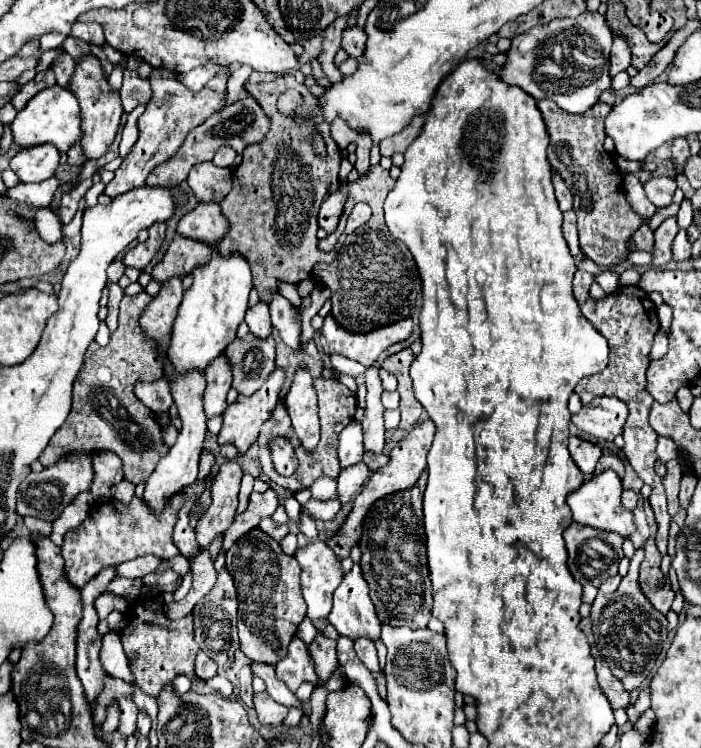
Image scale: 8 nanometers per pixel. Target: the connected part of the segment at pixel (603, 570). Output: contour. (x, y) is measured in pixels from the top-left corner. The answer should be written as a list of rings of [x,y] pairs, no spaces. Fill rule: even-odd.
[[[573,522],[569,528],[565,528],[563,538],[565,538],[567,552],[569,552],[567,566],[569,566],[571,574],[573,574],[573,578],[581,586],[593,584],[593,586],[599,588],[607,578],[611,578],[611,576],[617,574],[619,560],[625,556],[623,548],[621,548],[623,540],[625,540],[623,536],[617,536],[617,532],[601,532],[597,528],[589,528],[589,526]]]

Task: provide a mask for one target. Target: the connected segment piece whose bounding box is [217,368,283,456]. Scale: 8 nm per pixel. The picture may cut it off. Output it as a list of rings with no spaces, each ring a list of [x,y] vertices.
[[[275,368],[275,372],[269,374],[269,378],[265,380],[265,384],[255,394],[251,394],[251,396],[239,396],[237,402],[223,412],[223,428],[221,428],[219,436],[217,436],[217,444],[219,446],[233,444],[239,450],[239,456],[243,456],[249,450],[249,446],[257,440],[261,424],[271,418],[273,408],[277,404],[277,396],[281,394],[281,388],[283,388],[283,370]]]

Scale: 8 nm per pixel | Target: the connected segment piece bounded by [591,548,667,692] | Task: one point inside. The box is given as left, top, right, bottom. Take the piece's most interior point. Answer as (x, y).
(629, 632)

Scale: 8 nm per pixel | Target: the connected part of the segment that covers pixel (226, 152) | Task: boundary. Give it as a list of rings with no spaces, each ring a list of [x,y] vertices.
[[[223,146],[223,148],[221,148],[221,150],[219,150],[215,156],[213,156],[213,160],[211,160],[211,162],[213,162],[215,166],[223,166],[223,168],[229,168],[229,166],[233,164],[235,156],[237,156],[237,154],[235,154],[233,148],[229,148],[229,146]]]

